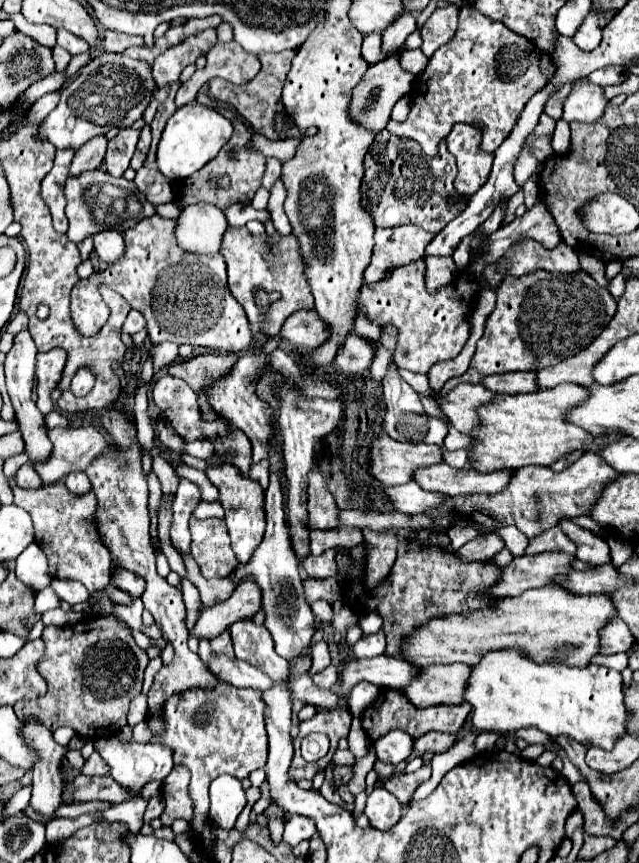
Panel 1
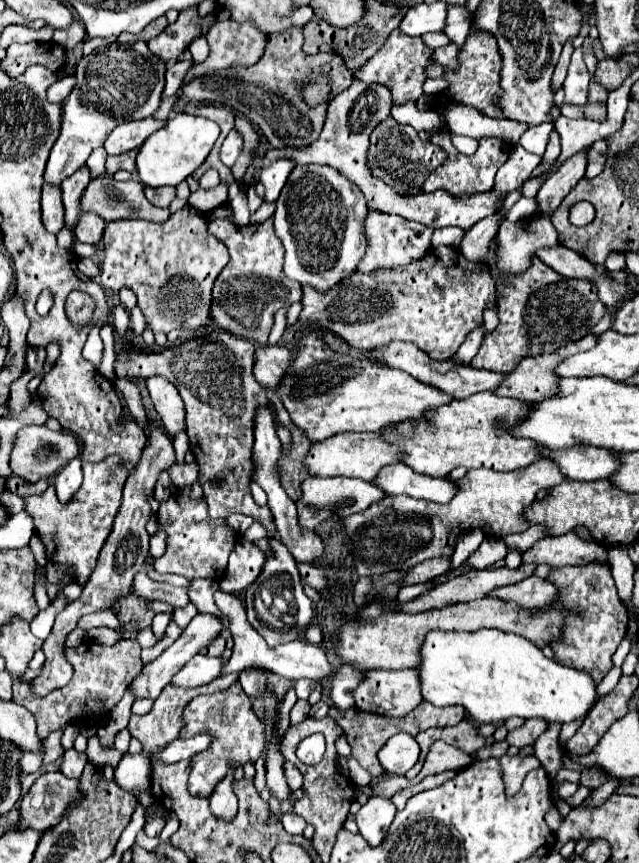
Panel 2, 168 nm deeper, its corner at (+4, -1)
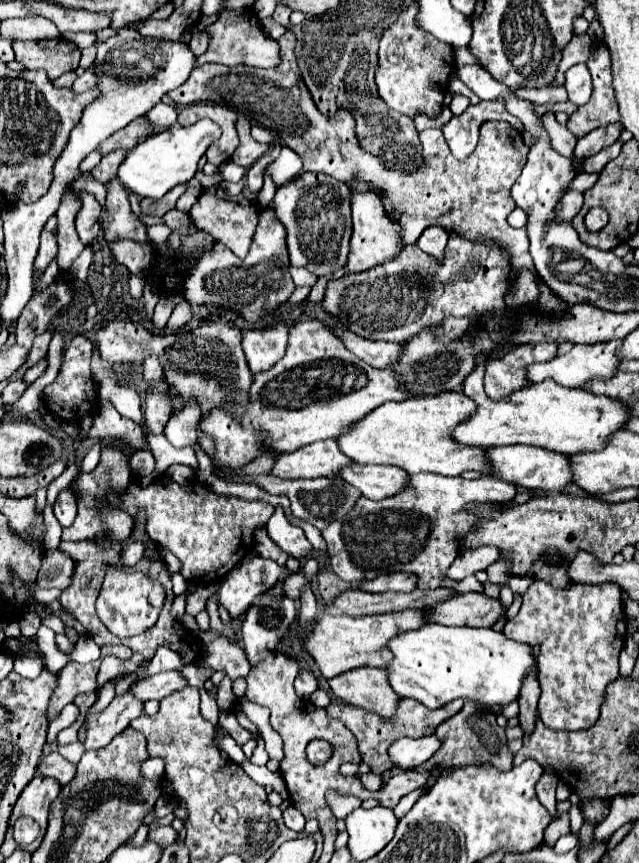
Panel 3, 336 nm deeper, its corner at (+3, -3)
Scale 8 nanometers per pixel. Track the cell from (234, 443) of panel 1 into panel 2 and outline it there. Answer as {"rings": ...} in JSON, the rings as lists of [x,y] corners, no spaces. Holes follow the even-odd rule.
{"rings":[[[213,330],[205,338],[195,338],[185,344],[169,346],[161,352],[129,352],[127,344],[123,354],[119,354],[115,362],[117,376],[165,376],[179,390],[185,410],[187,410],[187,436],[189,448],[199,464],[199,484],[205,492],[205,500],[209,504],[211,518],[227,518],[233,512],[251,514],[265,528],[267,536],[277,536],[276,526],[267,505],[257,506],[251,492],[251,448],[253,448],[253,416],[259,404],[272,402],[277,406],[277,420],[291,430],[291,454],[283,454],[279,460],[281,482],[285,492],[299,500],[299,484],[311,476],[307,468],[303,468],[303,460],[311,450],[311,438],[291,424],[291,416],[284,408],[278,395],[273,390],[263,390],[255,380],[251,368],[255,364],[255,344],[251,340],[233,336],[227,330]]]}

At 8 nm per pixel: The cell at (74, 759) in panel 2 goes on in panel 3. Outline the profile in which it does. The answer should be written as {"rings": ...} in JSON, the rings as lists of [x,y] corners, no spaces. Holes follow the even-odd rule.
{"rings":[[[50,752],[48,756],[40,758],[40,766],[38,772],[42,776],[50,776],[56,778],[62,786],[68,784],[74,776],[76,776],[76,764],[70,764],[68,760],[64,760],[58,752]]]}

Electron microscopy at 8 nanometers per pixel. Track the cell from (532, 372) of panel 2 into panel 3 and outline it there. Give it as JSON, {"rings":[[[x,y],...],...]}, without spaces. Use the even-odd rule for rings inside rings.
{"rings":[[[556,342],[522,344],[510,348],[502,358],[492,358],[486,364],[484,390],[492,400],[502,400],[504,396],[528,386],[526,366],[534,362],[548,362],[556,356]]]}

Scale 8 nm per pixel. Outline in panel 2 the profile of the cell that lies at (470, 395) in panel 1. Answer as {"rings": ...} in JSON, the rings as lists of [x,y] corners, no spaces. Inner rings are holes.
{"rings":[[[307,334],[299,344],[299,354],[295,362],[289,366],[283,384],[277,392],[289,410],[293,422],[307,432],[307,436],[315,442],[327,440],[329,436],[335,436],[335,432],[379,432],[389,422],[405,420],[405,418],[419,418],[425,416],[429,410],[435,410],[443,404],[451,402],[451,396],[447,392],[439,392],[437,388],[431,388],[429,384],[419,384],[411,374],[397,370],[397,368],[381,368],[369,362],[367,358],[351,358],[341,356],[333,352],[323,340],[315,334]]]}

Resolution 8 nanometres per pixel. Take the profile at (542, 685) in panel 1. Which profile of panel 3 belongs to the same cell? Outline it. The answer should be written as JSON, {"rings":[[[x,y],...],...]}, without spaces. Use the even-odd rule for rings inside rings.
{"rings":[[[428,624],[420,630],[398,634],[388,642],[392,662],[388,662],[388,682],[402,698],[414,698],[430,710],[444,702],[466,698],[484,708],[506,706],[520,694],[522,676],[534,668],[532,646],[508,640],[492,628],[460,628]]]}

